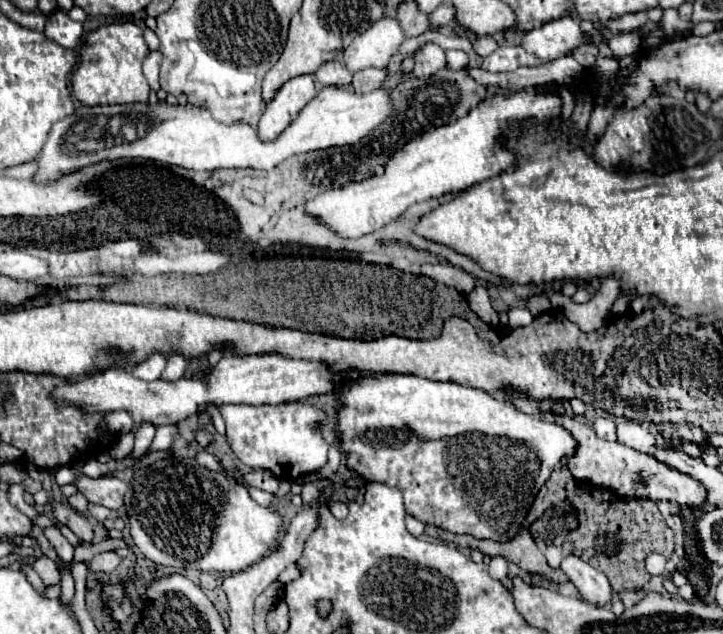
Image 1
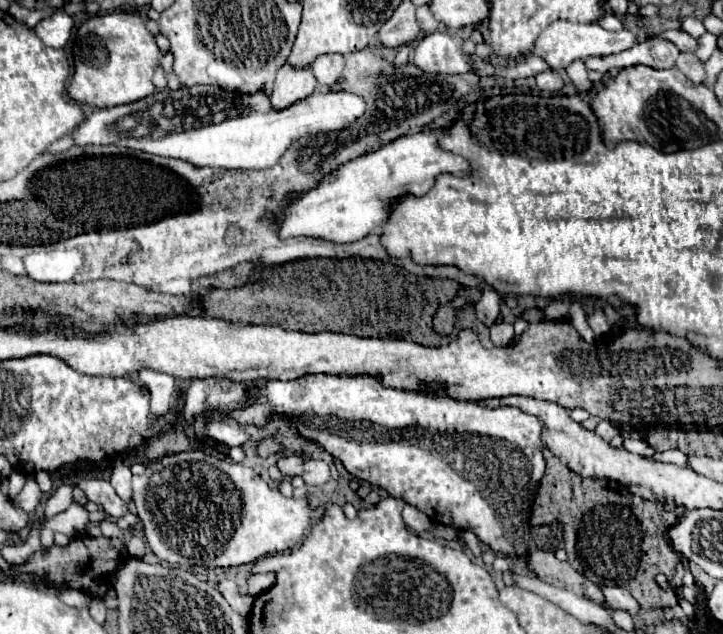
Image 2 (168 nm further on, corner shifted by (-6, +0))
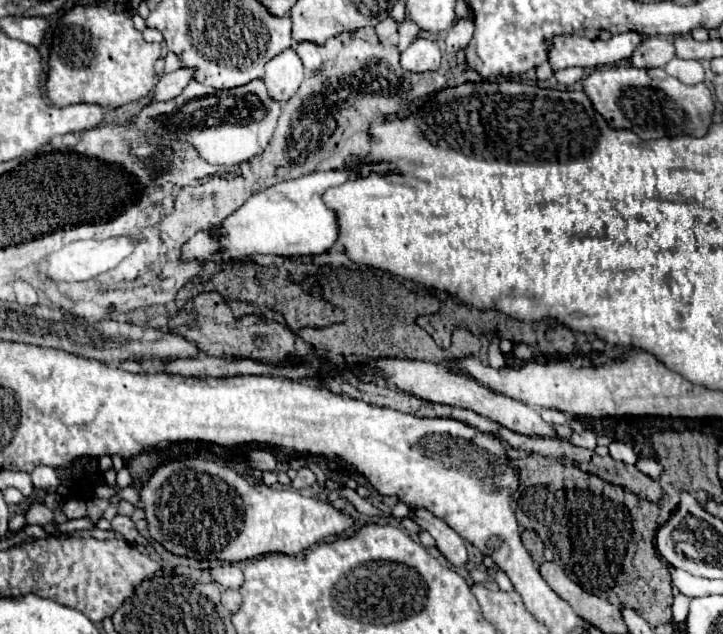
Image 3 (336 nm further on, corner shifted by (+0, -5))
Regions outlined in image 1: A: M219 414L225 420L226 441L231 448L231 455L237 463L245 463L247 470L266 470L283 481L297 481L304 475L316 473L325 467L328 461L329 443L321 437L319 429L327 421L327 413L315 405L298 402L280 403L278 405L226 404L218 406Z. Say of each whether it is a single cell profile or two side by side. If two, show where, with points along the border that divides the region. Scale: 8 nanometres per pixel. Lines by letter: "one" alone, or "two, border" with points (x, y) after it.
A: one

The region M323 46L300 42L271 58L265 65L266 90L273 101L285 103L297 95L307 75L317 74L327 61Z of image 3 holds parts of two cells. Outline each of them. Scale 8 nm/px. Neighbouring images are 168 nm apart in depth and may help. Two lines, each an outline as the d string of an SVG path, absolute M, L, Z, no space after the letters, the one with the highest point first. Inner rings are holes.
M300 42L300 45L293 45L301 63L305 67L307 75L317 74L327 61L327 52L323 46L313 45L312 42Z
M292 46L267 62L262 79L272 100L282 104L297 95L306 77L301 58Z

